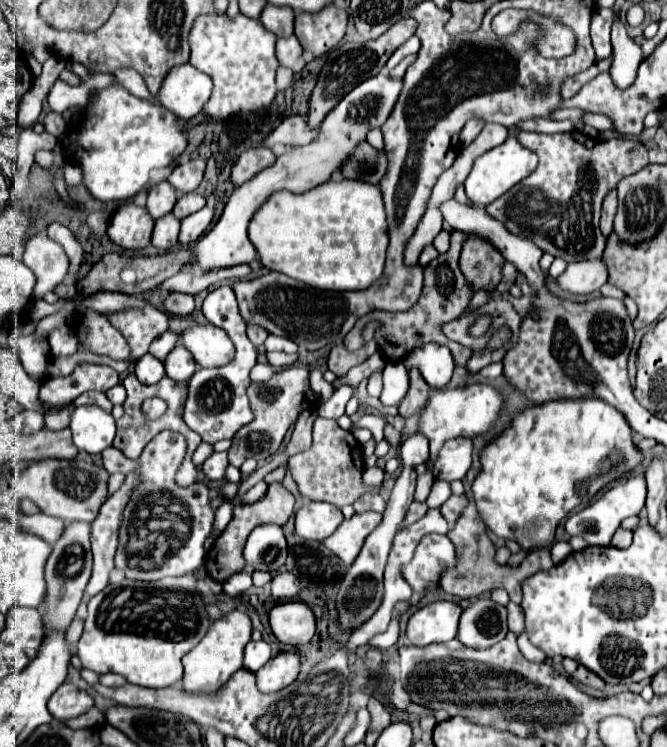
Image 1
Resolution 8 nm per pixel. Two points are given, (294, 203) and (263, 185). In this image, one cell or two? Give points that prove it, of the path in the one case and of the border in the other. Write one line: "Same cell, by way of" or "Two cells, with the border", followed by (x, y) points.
Two cells, with the border (250, 241), (248, 236), (250, 220), (252, 220), (254, 214), (274, 192), (287, 190), (296, 194), (303, 194), (320, 184), (329, 182), (334, 177)

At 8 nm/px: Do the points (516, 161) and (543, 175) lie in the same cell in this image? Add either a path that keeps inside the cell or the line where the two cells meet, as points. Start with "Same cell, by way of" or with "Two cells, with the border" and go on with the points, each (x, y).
Two cells, with the border (510, 189), (532, 174), (539, 164), (538, 155), (523, 144), (520, 144), (516, 137)

